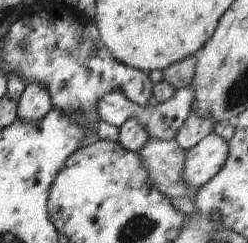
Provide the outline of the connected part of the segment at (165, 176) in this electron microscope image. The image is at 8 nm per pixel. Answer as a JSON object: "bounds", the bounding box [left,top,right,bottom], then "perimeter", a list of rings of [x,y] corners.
{"bounds":[139,138,199,200],"perimeter":[[[150,138],[139,151],[144,161],[151,183],[170,199],[188,197],[193,200],[199,189],[189,187],[182,177],[186,150],[182,149],[175,139],[158,141]]]}

